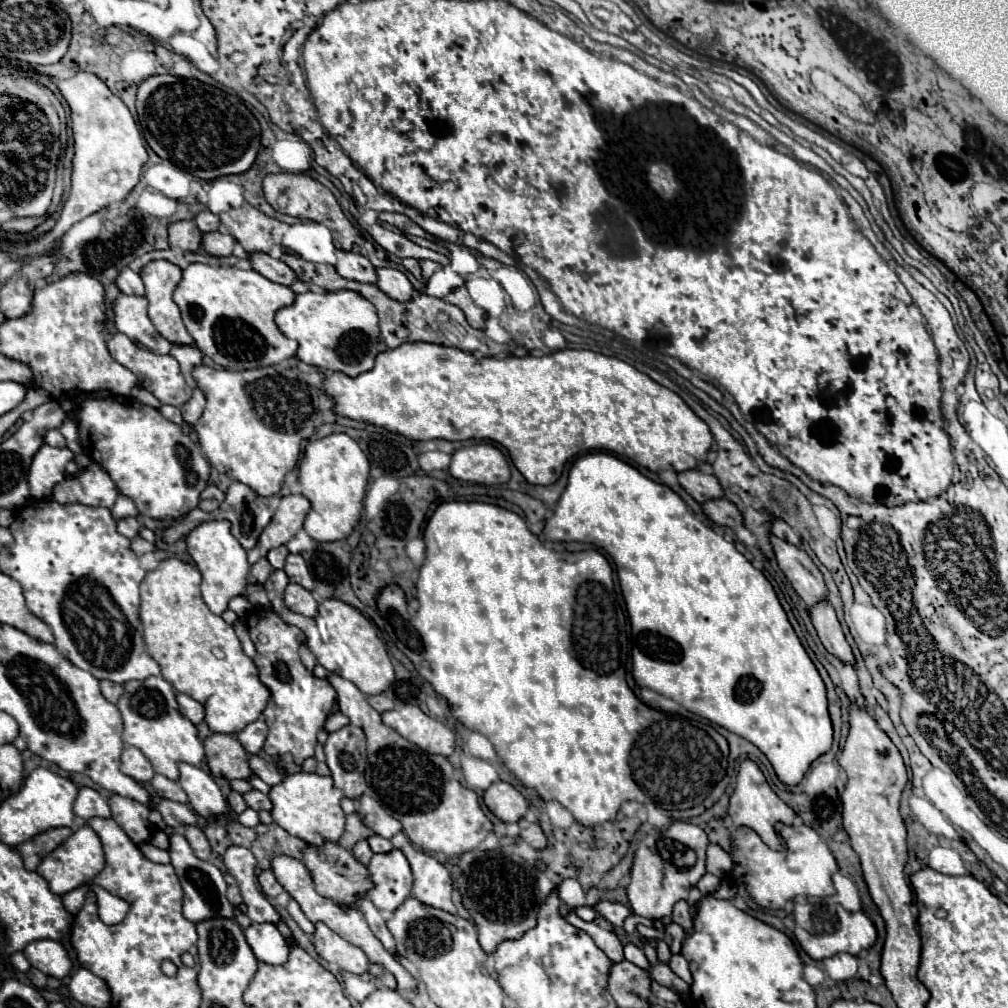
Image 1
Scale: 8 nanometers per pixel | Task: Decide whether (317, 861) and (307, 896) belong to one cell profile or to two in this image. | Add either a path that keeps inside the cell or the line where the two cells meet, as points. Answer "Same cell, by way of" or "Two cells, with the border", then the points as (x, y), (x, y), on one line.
Two cells, with the border (302, 861), (312, 875), (314, 888), (322, 896), (329, 898), (332, 902), (345, 909), (357, 907)

